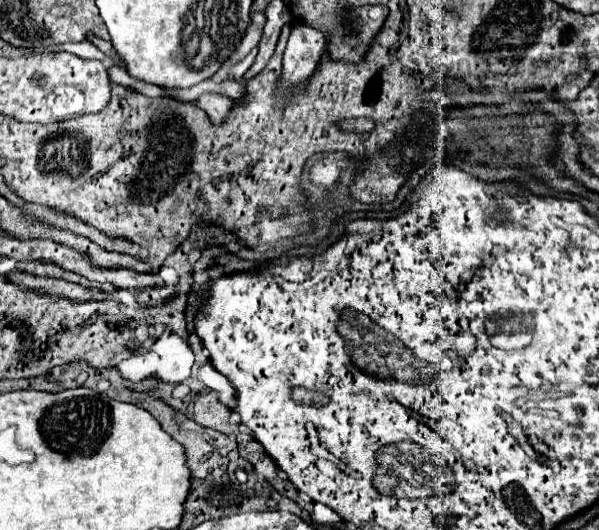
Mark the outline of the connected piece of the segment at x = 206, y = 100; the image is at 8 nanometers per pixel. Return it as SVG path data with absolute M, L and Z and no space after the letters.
M203 94L195 100L197 106L205 108L205 112L211 116L211 120L221 120L227 116L227 110L231 106L231 98L223 94Z

